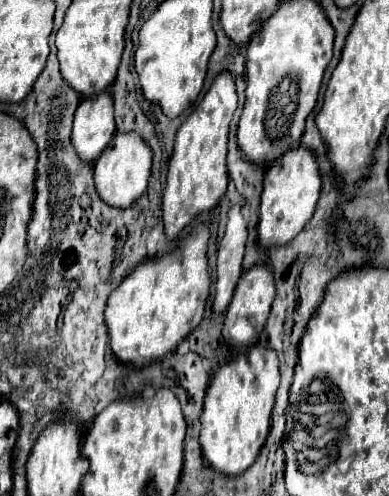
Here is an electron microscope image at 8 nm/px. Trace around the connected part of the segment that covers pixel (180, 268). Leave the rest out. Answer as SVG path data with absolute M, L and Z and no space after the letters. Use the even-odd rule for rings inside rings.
M199 224L169 254L141 262L107 300L105 324L111 348L121 362L145 366L173 352L179 342L201 322L209 298L211 276L207 268L209 226Z

